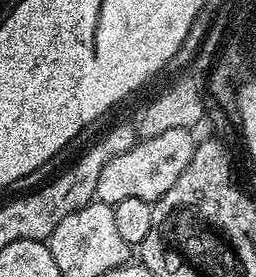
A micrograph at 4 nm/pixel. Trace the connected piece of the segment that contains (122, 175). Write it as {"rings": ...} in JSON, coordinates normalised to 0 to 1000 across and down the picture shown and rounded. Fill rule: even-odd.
{"rings":[[[723,458],[656,466],[617,495],[527,513],[516,538],[469,552],[469,567],[438,567],[422,596],[391,625],[391,653],[375,653],[375,718],[387,733],[453,736],[500,711],[547,711],[563,726],[598,733],[641,711],[688,653],[703,653],[703,625],[734,610],[734,581],[750,581],[750,552],[766,527],[746,477]]]}

